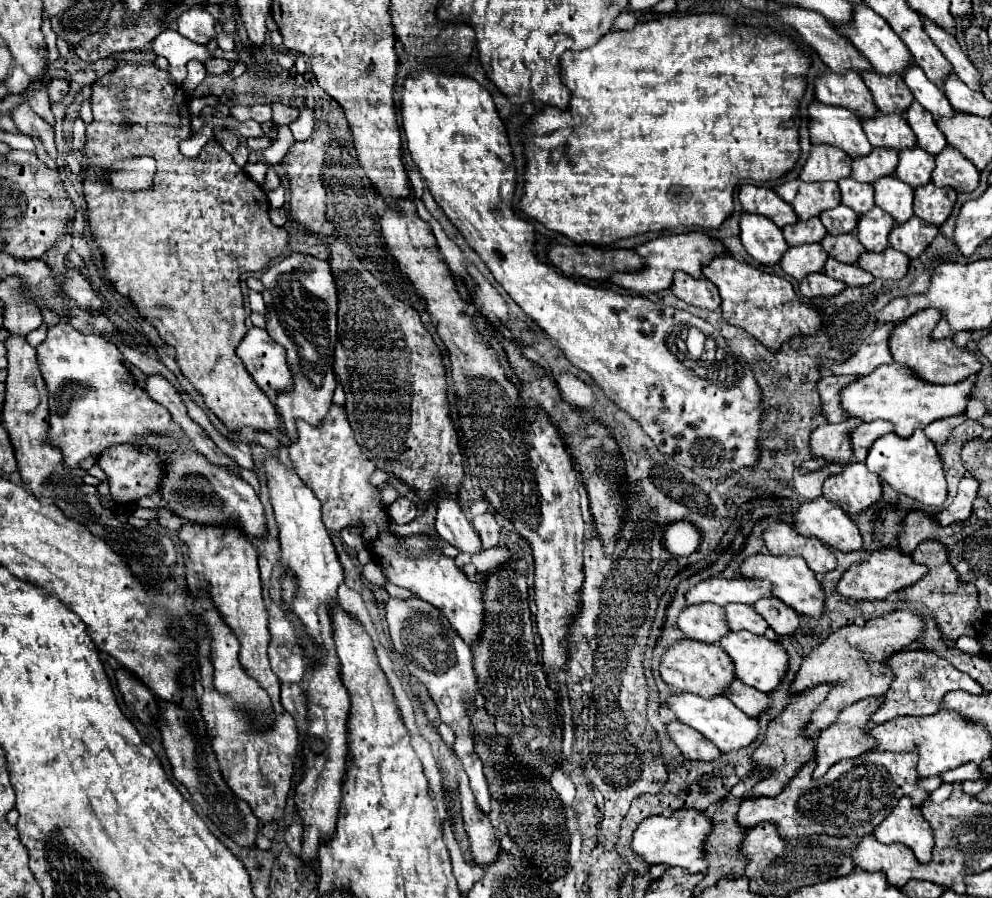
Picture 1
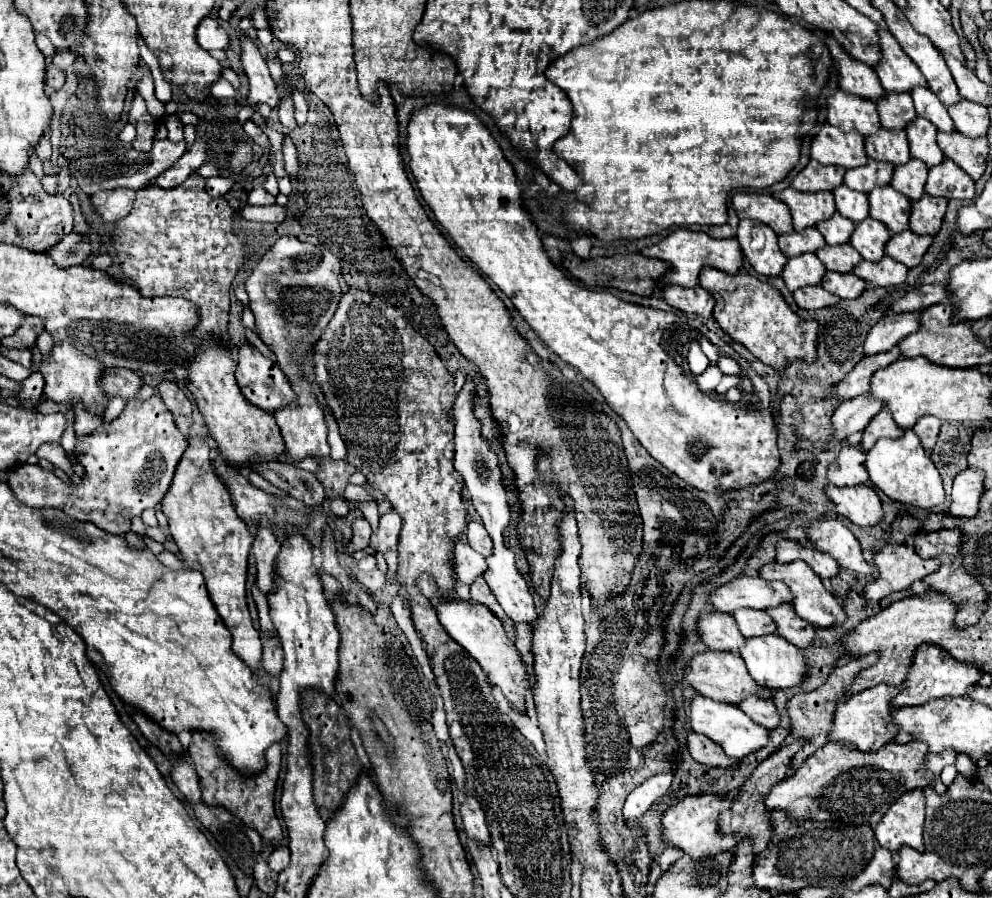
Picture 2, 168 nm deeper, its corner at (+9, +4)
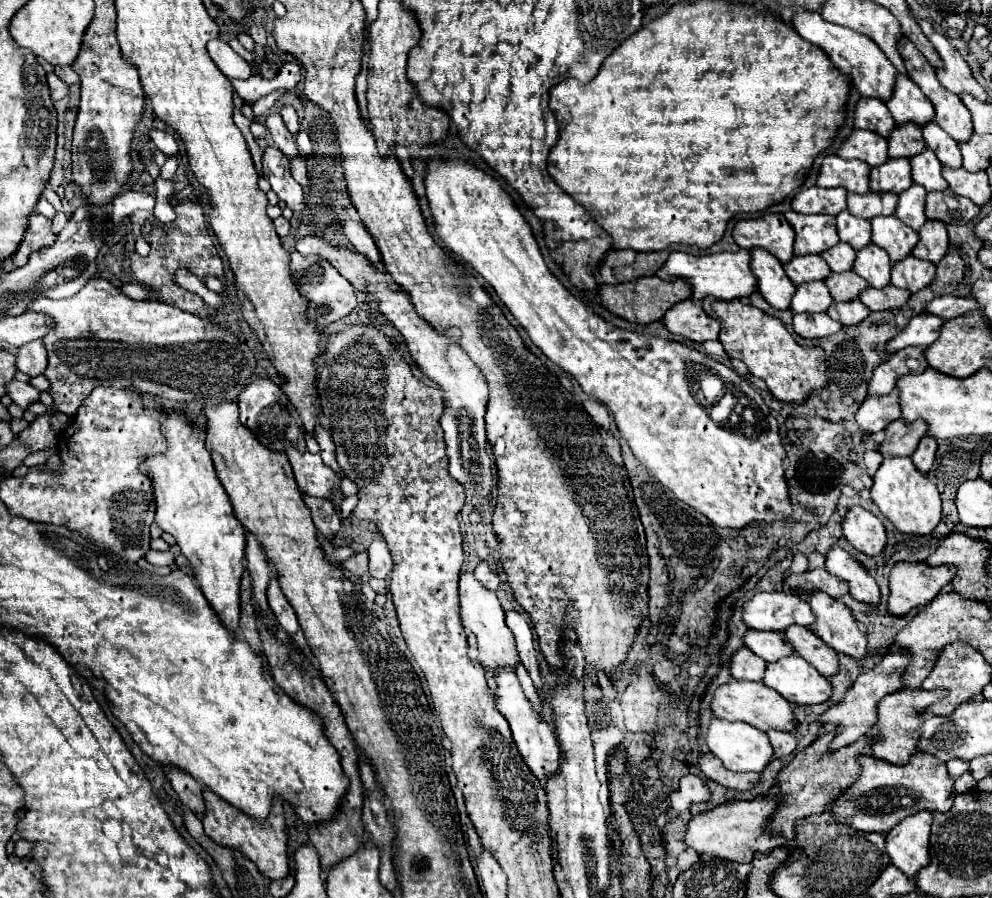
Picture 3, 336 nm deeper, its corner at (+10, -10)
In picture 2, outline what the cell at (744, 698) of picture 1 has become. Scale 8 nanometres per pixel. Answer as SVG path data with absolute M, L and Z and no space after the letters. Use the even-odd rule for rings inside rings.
M746 698L738 704L754 722L762 724L768 730L776 730L780 726L780 714L776 710L776 706L772 704L772 700L762 700L762 698Z

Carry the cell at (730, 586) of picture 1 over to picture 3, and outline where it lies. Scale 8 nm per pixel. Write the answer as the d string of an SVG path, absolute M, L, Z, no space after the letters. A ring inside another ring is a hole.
M759 592L743 604L743 622L755 630L783 632L791 624L809 628L813 620L809 604L789 592Z

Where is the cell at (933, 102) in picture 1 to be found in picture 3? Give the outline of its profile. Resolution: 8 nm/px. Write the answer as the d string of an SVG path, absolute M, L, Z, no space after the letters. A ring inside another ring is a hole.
M927 122L921 130L923 130L923 138L925 138L927 146L933 148L933 152L937 154L941 164L949 164L953 168L961 166L959 146L947 132L943 132L935 122Z

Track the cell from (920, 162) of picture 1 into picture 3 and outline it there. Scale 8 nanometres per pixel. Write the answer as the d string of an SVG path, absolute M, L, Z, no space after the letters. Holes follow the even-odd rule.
M911 184L905 192L899 194L899 204L895 216L901 218L913 230L919 230L925 224L925 194L927 190L921 184Z

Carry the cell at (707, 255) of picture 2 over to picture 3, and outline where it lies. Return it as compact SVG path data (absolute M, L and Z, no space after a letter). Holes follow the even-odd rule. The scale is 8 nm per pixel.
M749 250L739 252L719 252L719 254L703 254L693 256L687 252L671 252L667 262L657 270L661 280L683 278L691 284L691 300L701 302L705 296L715 296L721 300L747 298L757 288L757 280L749 268Z

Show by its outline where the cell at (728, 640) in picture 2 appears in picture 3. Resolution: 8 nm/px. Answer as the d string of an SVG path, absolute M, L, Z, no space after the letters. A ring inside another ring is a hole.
M741 646L729 662L729 670L731 676L737 680L761 680L763 672L765 672L765 660L761 660L759 656L755 656L749 648Z

